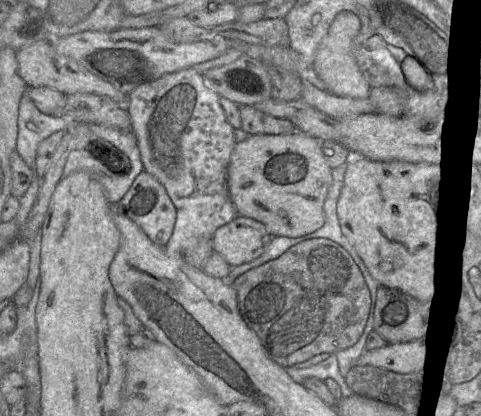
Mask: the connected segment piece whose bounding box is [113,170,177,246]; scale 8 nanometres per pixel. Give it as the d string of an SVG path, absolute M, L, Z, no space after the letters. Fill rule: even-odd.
M143 170L123 198L113 208L135 222L156 244L165 246L174 230L177 212L165 187L150 173Z

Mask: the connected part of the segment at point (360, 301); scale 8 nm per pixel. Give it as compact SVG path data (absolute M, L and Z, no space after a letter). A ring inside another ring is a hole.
M314 238L301 241L289 248L278 258L241 274L230 282L230 284L235 289L239 312L243 320L248 327L257 334L267 355L284 368L303 362L316 354L335 352L350 345L357 336L366 308L366 286L349 254L339 244L326 238Z

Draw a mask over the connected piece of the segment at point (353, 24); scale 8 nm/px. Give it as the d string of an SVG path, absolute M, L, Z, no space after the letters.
M350 11L338 13L314 56L314 70L325 83L326 91L333 95L358 99L369 95L371 87L361 73L353 52L353 41L359 29L360 20L356 14Z

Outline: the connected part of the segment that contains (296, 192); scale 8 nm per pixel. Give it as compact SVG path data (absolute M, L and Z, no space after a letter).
M298 130L289 134L255 134L235 144L227 171L228 190L238 215L261 222L272 237L298 238L324 225L324 202L332 183L328 165L317 138Z

